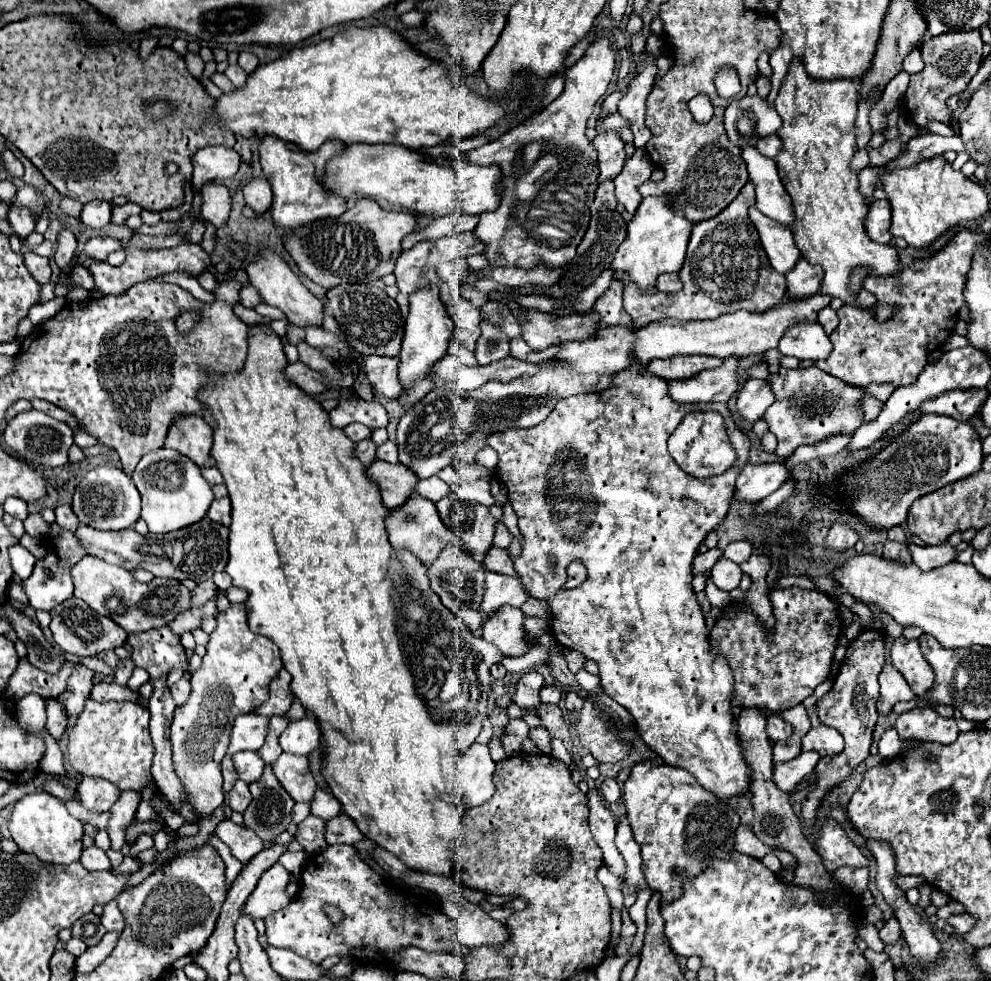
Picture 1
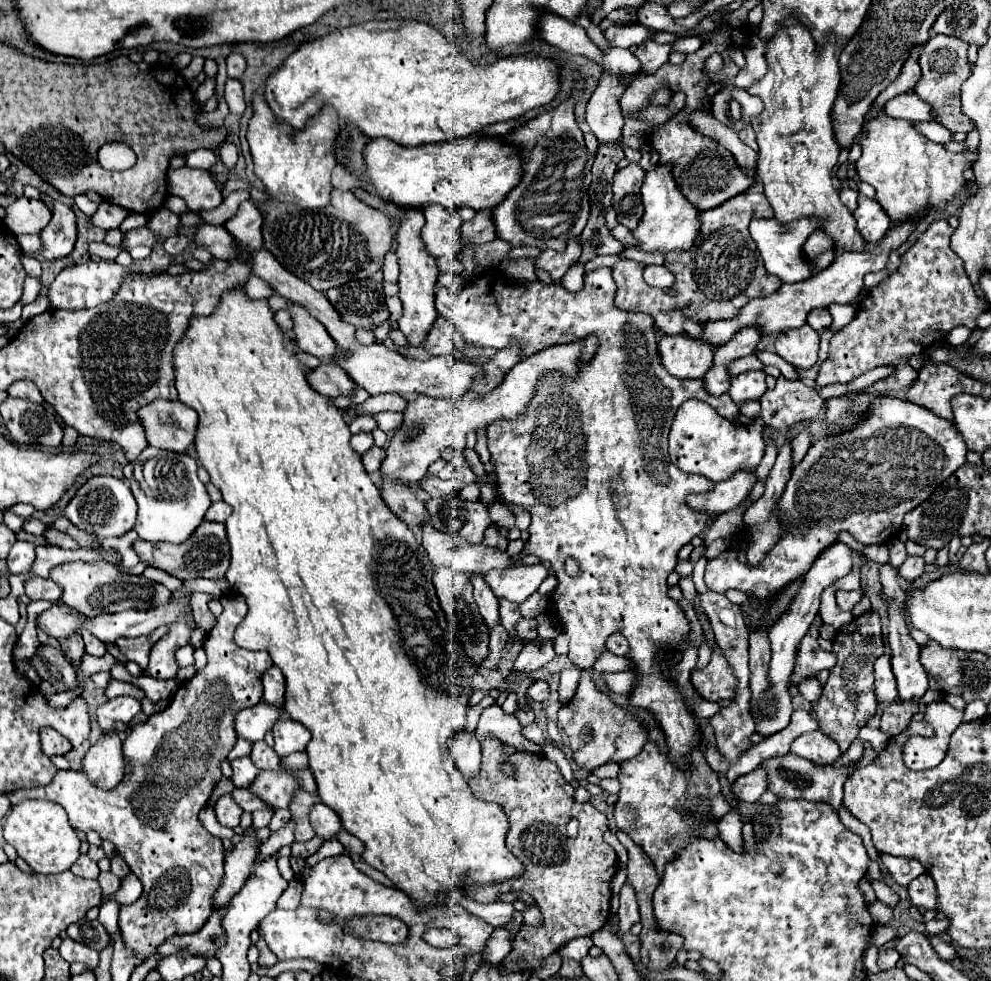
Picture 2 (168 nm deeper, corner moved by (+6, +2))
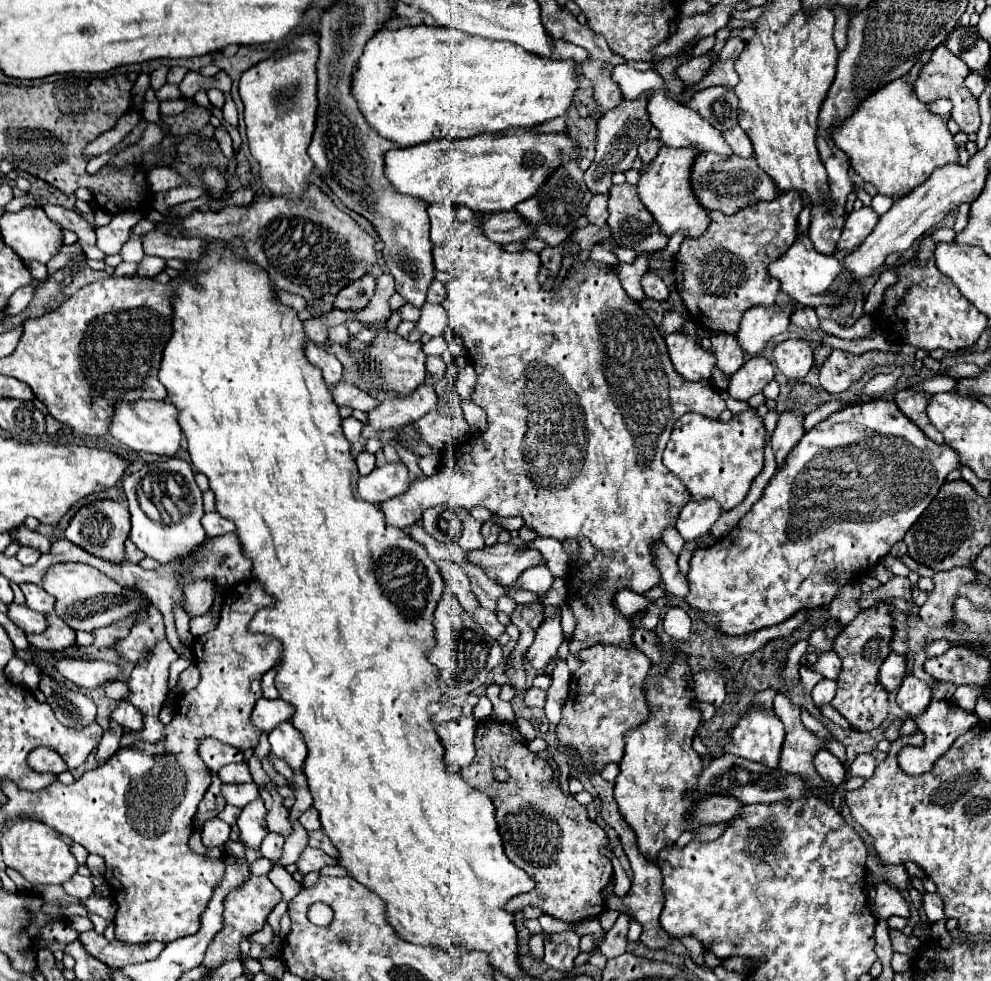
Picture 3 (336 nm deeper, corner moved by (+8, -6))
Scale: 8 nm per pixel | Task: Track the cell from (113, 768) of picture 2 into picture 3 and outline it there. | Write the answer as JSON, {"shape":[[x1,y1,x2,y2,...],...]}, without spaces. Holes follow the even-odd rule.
{"shape":[[111,721,111,729,103,733,101,743,99,743,99,747,97,747,97,753,95,753,95,757,97,757,99,763,105,763,105,761,119,749,119,739,121,739,121,735,123,735,123,727]]}

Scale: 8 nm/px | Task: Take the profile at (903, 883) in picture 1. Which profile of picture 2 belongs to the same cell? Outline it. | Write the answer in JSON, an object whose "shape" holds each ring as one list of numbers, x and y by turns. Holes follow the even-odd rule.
{"shape":[[843,805,840,807,838,814,845,827,863,839,869,858,872,861,879,862,879,853,874,847,869,828,853,816]]}

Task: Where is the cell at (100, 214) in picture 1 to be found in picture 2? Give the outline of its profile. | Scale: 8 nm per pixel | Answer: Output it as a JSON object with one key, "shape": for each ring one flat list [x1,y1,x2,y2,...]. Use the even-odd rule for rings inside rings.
{"shape":[[103,201,97,209,97,213,91,217,91,223,109,231,109,229,117,229,125,221,125,217,129,217,129,215,131,213,127,209,121,209,117,205,109,205,107,201]]}

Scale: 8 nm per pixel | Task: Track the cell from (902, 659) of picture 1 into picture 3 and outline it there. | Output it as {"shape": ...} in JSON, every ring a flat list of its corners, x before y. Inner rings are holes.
{"shape":[[905,675,903,683,897,691,897,705,909,715,915,717,919,713,925,711,925,707,931,701,931,689,929,685,925,685,921,679,913,677,913,675]]}

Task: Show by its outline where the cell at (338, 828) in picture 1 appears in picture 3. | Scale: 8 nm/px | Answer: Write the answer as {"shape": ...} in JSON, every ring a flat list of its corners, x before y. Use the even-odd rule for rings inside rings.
{"shape":[[315,807,307,809,303,815,301,815,301,825,307,829,307,831,319,831,321,829,321,821,319,821,319,813]]}

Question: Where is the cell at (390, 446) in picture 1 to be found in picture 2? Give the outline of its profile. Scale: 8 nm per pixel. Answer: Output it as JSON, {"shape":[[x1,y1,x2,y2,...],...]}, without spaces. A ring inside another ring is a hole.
{"shape":[[371,447,361,459,363,459,363,467,365,467,365,471,367,473,373,473,373,471,377,471,379,469,379,465,381,465,381,459,385,457,385,449,381,449,381,447]]}

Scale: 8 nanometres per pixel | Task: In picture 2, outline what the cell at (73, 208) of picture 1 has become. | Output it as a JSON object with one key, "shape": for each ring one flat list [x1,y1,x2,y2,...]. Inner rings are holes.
{"shape":[[78,195,74,198,76,206,88,217,96,212,98,204,92,202,86,195]]}

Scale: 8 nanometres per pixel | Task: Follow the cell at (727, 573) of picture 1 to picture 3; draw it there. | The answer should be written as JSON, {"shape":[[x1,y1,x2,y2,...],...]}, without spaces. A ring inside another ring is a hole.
{"shape":[[873,399,861,405,851,405,845,407,841,411,831,413,825,421,821,421,819,425,815,425,811,431,807,431,803,435,803,439,795,445,795,449,789,453,783,471,775,473,773,479,767,485,767,495,763,491,763,501,759,499,751,511,739,521,739,525,725,537,721,537,715,545,711,545,709,549,697,549,693,553,691,559,691,569,687,573,689,585,691,585,691,593,685,599,689,607,705,613,705,623,709,625,717,625,723,633,727,635,741,635,741,633,753,633,771,625,777,625,789,617,793,617,799,609,805,607,823,607,829,605,833,595,837,593,839,585,845,585,853,575,853,571,861,571,865,569,865,565,877,565,877,561,881,561,891,547,903,539,903,535,907,533,907,529,919,519,919,515,927,509,927,505,933,501,933,497,937,495,937,491,941,489,941,485,945,483,947,475,959,467,959,457,955,455,955,449,951,449,949,445,935,445,931,439,927,439,927,435,913,423,907,421,907,417,903,417,903,413,899,413,899,407,895,405,895,401,885,401,885,399],[807,559,815,559,815,565,801,565,801,561],[837,569,839,571,839,579,833,583,827,579,827,573]]}

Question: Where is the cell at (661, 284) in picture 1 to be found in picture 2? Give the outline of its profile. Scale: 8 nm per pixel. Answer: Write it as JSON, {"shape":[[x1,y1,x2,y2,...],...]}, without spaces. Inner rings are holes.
{"shape":[[647,265,645,267,645,281,651,285,651,287,659,287,659,289,665,289,665,287,671,287,675,283,675,277,673,273,663,267,663,265]]}

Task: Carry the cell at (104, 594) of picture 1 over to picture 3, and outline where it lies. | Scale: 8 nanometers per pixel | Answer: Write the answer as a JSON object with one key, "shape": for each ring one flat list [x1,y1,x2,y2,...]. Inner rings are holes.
{"shape":[[83,563,51,565,43,577,41,587,57,599,55,613,75,631,95,631,99,627,107,627,143,607,143,595,139,591,117,585,117,581]]}

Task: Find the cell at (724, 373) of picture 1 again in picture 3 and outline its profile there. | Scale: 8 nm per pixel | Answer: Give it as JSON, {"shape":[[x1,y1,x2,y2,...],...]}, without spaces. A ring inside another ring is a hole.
{"shape":[[777,305,771,307,753,307,743,315,741,327,735,333,739,347,749,355,763,353,767,341,789,327,791,309,779,309]]}

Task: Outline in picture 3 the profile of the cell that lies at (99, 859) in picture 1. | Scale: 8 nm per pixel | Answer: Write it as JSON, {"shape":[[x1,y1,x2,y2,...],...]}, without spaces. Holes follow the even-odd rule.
{"shape":[[75,873,65,885,63,885,63,889,65,889,65,893,67,895,73,895,73,897,89,897,91,893,93,893,93,889,95,889,95,885,91,883,91,879,89,877,81,877,79,873]]}

